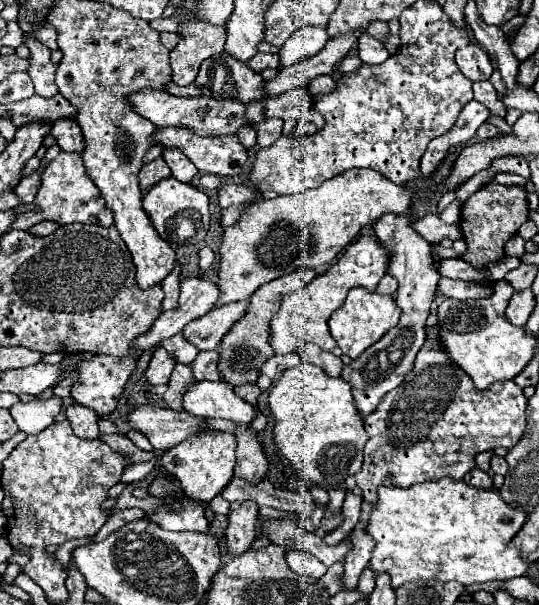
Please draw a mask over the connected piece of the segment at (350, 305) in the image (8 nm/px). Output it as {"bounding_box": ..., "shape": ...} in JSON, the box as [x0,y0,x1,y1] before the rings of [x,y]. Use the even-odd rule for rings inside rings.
{"bounding_box":[330,287,400,359],"shape":[[[354,287],[354,289],[350,289],[344,305],[332,313],[330,333],[336,339],[342,353],[348,355],[350,359],[356,359],[356,357],[360,357],[362,351],[366,351],[382,335],[386,335],[392,327],[396,327],[398,319],[400,319],[400,309],[392,297],[380,295],[380,293],[370,293],[370,291],[364,291],[362,287]]]}

